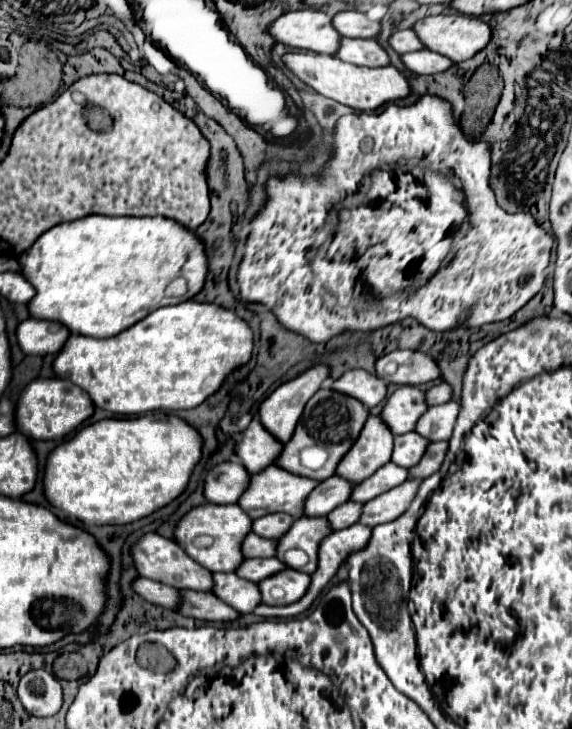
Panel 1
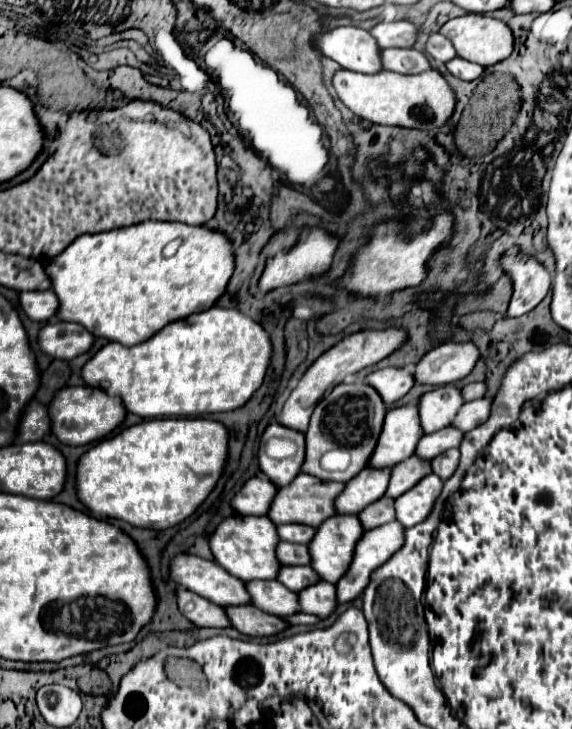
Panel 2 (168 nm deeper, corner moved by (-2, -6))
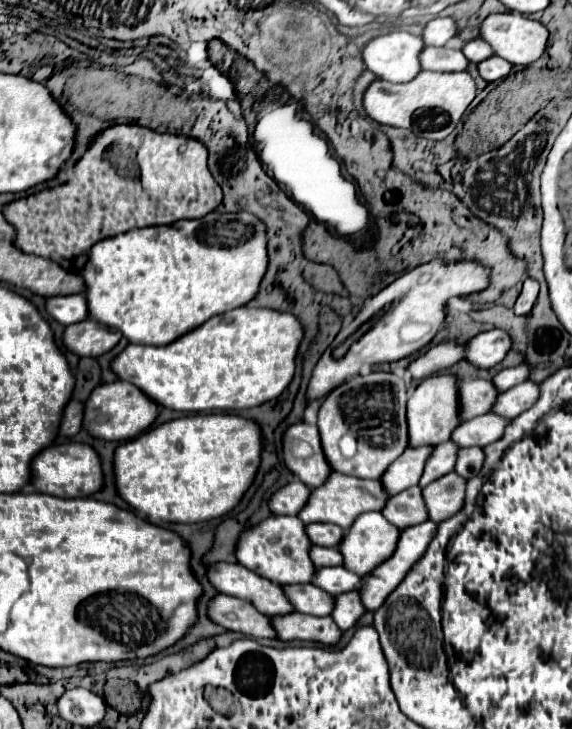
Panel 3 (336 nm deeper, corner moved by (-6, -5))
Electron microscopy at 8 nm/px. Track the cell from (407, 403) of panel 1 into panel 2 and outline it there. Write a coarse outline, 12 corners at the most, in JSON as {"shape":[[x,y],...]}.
{"shape":[[443,385],[417,401],[423,433],[447,427],[463,399]]}

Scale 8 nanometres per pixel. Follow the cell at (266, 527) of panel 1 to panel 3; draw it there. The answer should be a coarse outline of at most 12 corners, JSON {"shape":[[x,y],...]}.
{"shape":[[309,524],[317,546],[339,546],[345,530],[337,524]]}

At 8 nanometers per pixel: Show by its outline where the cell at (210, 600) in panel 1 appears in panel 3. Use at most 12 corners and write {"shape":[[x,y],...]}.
{"shape":[[275,616],[281,640],[335,646],[343,632],[331,616]]}

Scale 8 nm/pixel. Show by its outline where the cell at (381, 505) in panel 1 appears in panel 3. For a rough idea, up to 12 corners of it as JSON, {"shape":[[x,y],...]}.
{"shape":[[445,474],[423,488],[433,522],[455,516],[465,504],[467,478]]}

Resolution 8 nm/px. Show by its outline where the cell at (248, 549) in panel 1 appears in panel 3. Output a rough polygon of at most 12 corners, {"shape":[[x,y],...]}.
{"shape":[[311,548],[315,566],[341,566],[343,554],[337,548]]}

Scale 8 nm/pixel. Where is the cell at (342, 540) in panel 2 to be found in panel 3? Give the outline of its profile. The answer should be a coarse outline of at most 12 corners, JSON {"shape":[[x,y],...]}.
{"shape":[[361,514],[339,544],[343,566],[371,574],[393,556],[401,530]]}

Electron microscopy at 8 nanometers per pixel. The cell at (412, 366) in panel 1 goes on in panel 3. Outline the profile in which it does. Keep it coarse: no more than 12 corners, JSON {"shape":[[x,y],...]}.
{"shape":[[493,328],[467,342],[467,360],[479,368],[499,364],[511,336]]}

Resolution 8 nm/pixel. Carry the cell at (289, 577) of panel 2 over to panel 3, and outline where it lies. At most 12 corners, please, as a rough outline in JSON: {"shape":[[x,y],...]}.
{"shape":[[319,568],[313,578],[329,594],[359,590],[363,576],[339,568]]}

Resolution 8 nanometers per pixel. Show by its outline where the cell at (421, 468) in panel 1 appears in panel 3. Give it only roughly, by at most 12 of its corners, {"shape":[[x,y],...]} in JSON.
{"shape":[[461,448],[455,472],[473,478],[485,462],[483,448]]}

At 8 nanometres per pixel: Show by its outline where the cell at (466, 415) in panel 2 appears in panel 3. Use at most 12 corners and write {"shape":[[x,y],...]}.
{"shape":[[523,382],[503,392],[495,414],[515,418],[539,398],[539,382]]}

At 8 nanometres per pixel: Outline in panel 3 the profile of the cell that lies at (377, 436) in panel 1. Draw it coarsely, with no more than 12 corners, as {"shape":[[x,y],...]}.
{"shape":[[425,378],[407,402],[411,446],[451,438],[459,378]]}

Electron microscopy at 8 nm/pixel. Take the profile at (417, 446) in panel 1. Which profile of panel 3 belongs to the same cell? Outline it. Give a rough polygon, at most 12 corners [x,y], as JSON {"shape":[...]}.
{"shape":[[483,414],[451,436],[459,446],[487,446],[503,436],[511,418]]}

